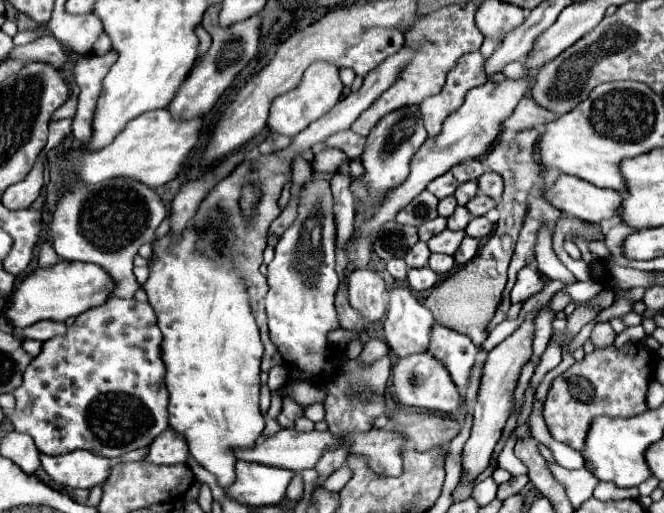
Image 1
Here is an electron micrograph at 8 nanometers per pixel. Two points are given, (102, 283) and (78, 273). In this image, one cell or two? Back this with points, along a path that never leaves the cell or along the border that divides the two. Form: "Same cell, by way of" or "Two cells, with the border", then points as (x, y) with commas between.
Same cell, by way of (92, 273)

